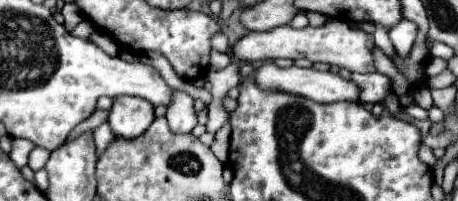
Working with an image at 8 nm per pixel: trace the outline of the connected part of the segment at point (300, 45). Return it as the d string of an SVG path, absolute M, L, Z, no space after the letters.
M331 19L329 23L325 23L323 27L317 27L317 29L315 27L291 29L289 25L285 25L285 27L275 27L271 31L265 31L265 33L251 31L239 43L235 43L231 47L231 51L241 61L265 61L265 59L279 59L279 57L301 59L301 57L305 57L313 63L323 61L329 65L345 67L355 73L371 73L373 71L371 47L373 47L373 39L367 33L363 33L359 29L357 31L351 29L345 21Z

